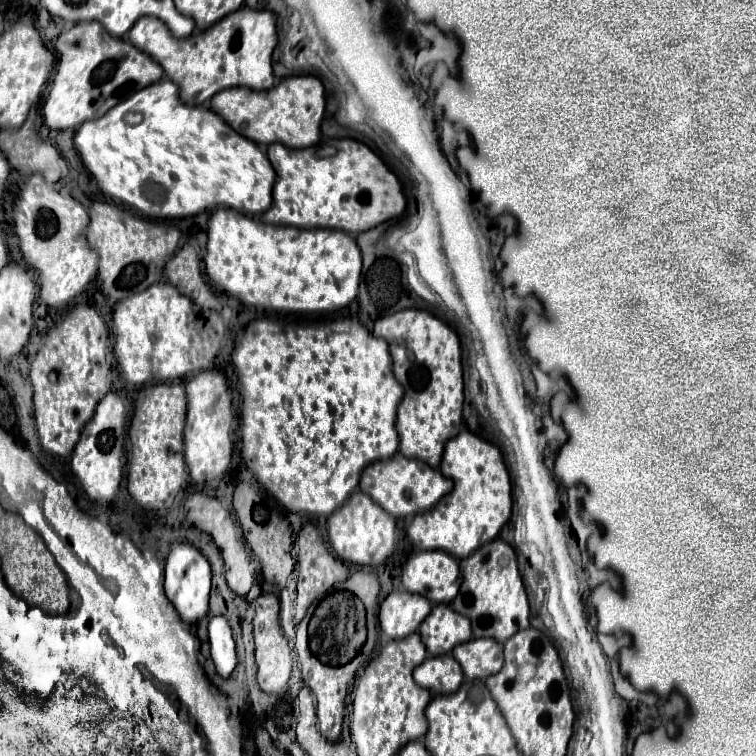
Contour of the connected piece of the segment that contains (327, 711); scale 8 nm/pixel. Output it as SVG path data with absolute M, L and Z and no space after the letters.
M309 638L307 644L295 644L295 652L301 664L309 664L305 680L317 698L319 730L325 738L337 740L343 726L347 686L355 674L337 674L337 668L341 666L321 666L321 662L313 662L313 654L309 654Z

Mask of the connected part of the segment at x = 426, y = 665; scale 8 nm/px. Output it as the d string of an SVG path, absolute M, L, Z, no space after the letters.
M451 654L427 658L413 670L413 678L419 686L431 690L431 694L451 694L463 682L461 666L457 666L457 660Z

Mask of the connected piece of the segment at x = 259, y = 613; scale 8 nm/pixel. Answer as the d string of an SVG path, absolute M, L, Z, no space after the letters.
M263 594L257 598L253 634L255 634L255 658L257 658L257 682L263 692L279 694L287 688L293 662L291 662L291 650L287 646L287 638L279 626L279 598L275 594Z

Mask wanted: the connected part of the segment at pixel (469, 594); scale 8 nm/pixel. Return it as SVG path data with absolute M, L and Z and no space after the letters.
M495 538L469 558L459 560L459 564L463 582L457 598L451 602L451 608L471 620L473 636L487 636L495 638L497 642L505 642L519 630L529 628L529 600L517 566L517 554L511 544Z

